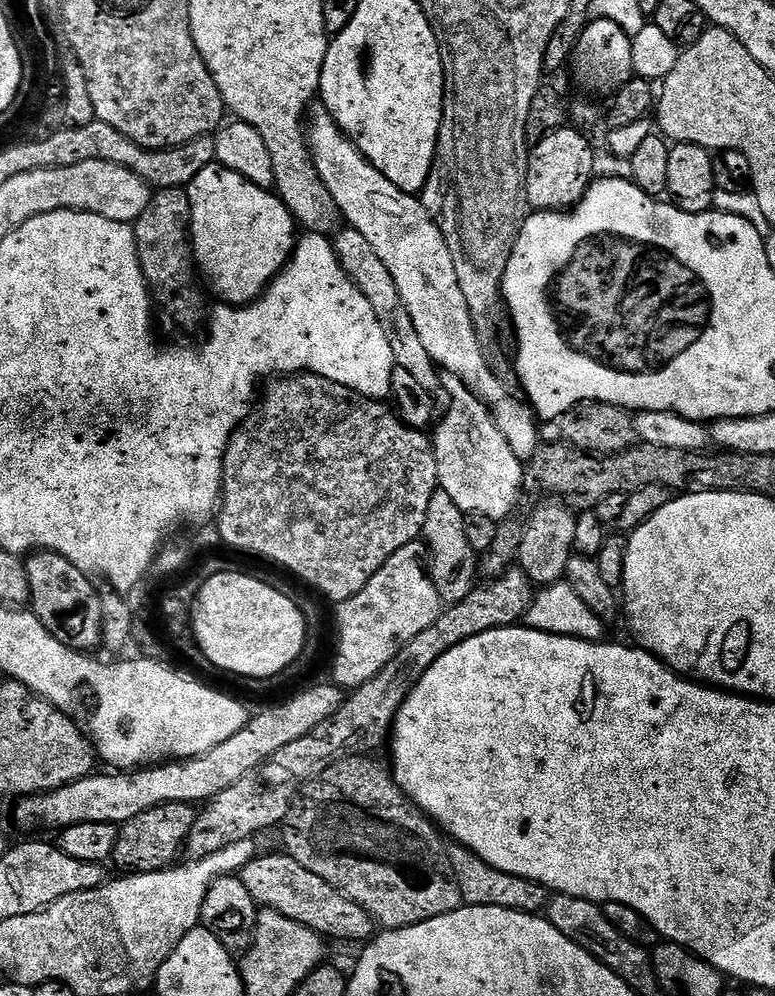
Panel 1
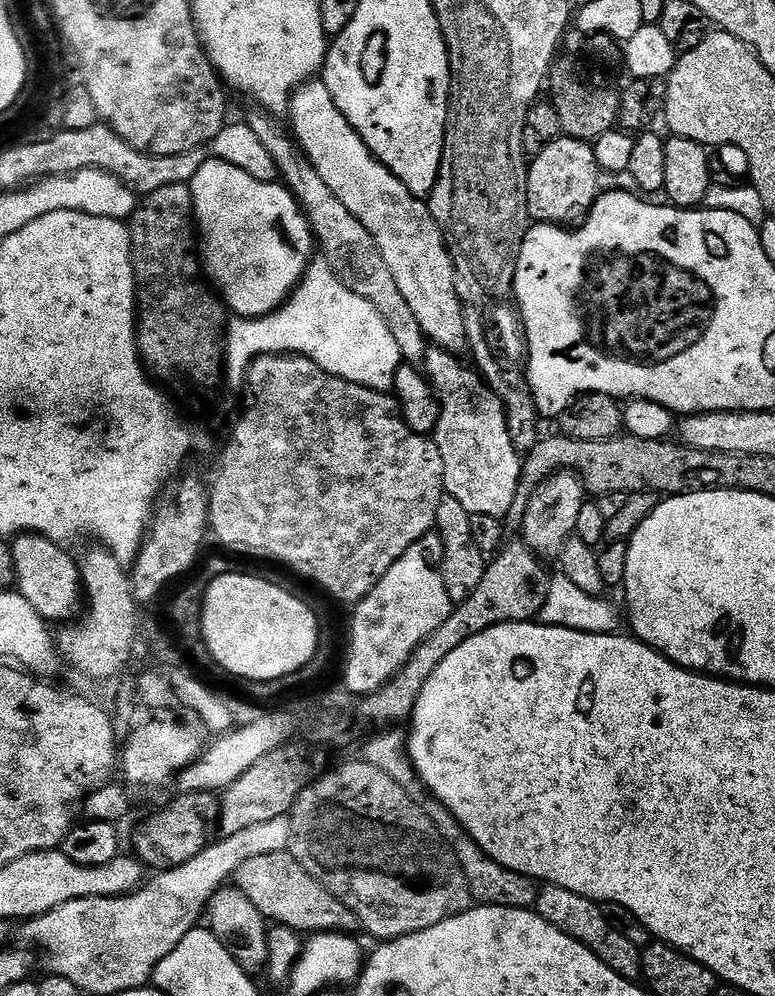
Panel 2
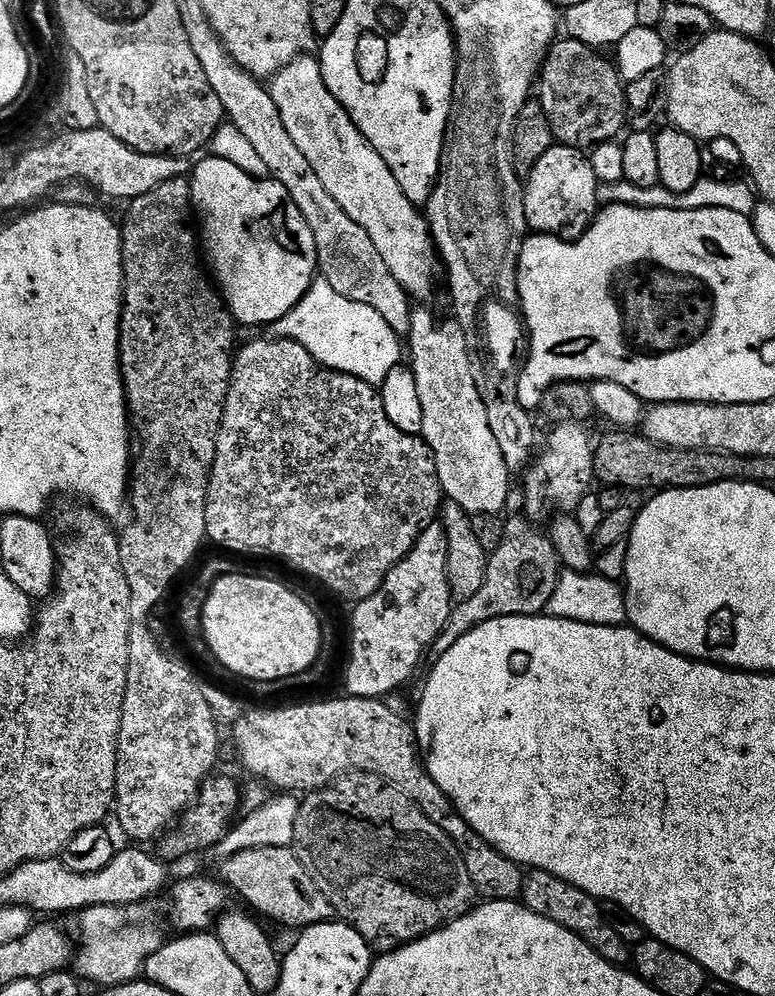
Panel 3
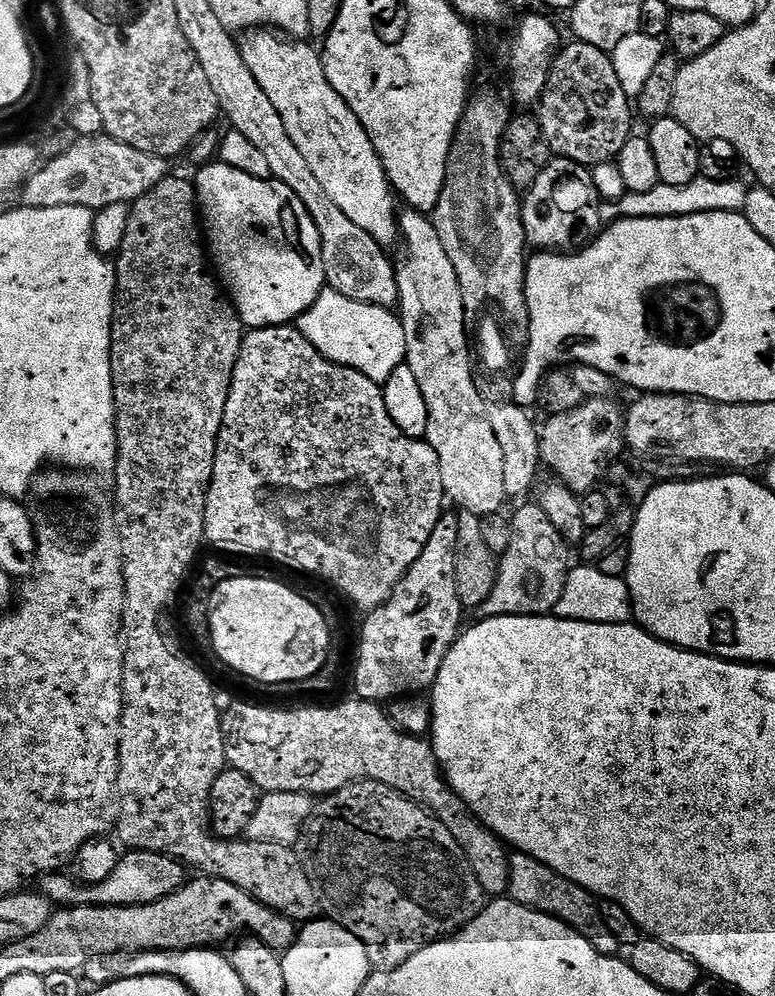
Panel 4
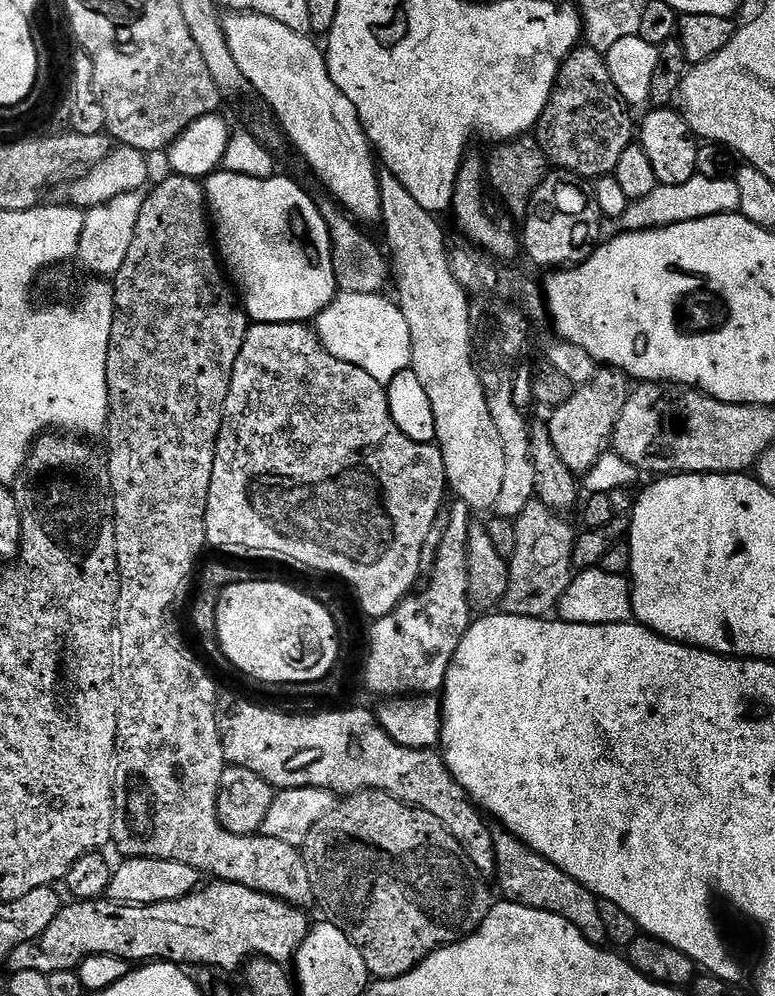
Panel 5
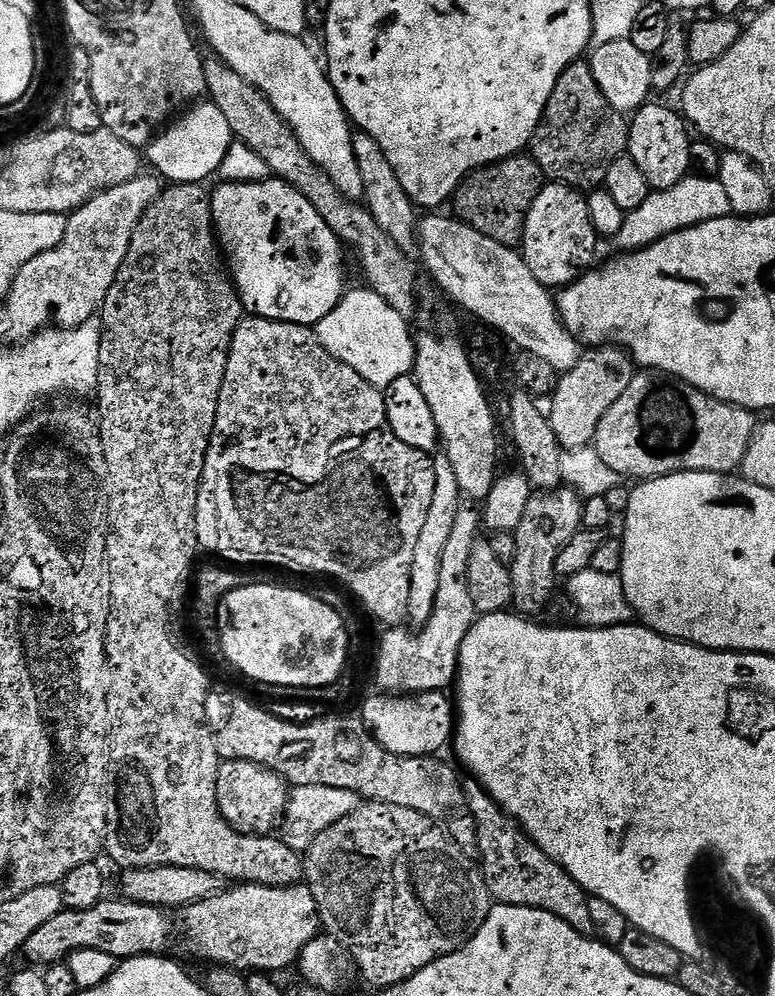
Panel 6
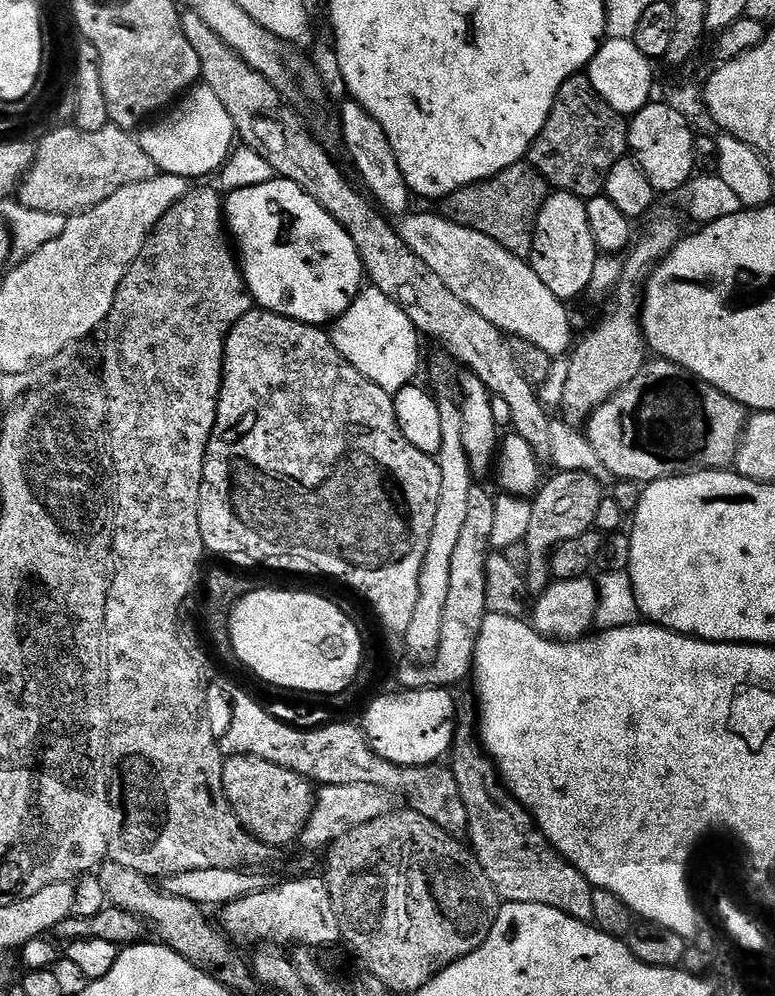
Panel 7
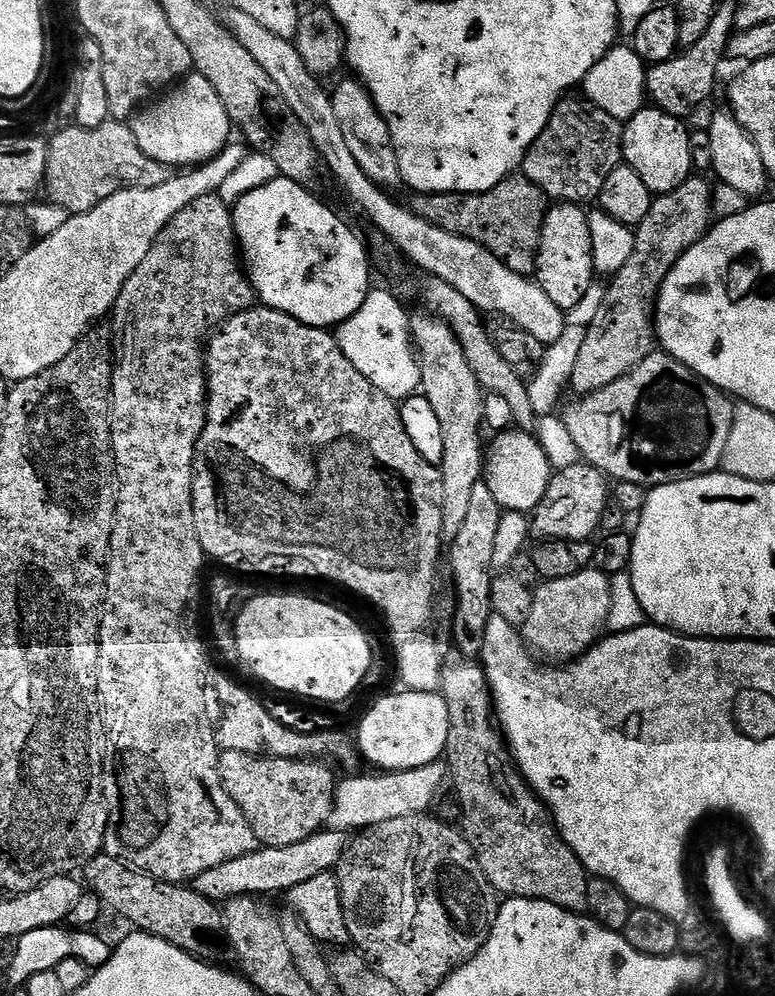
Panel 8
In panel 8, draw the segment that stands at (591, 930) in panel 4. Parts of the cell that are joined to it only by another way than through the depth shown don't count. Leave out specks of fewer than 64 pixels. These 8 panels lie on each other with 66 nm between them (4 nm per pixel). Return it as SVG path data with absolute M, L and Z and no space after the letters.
M459 659L453 664L452 661L445 663L444 671L440 673L439 693L444 696L450 714L450 730L444 756L450 773L450 784L456 787L460 812L464 815L464 841L474 850L482 874L501 897L541 900L567 912L587 913L586 890L590 873L584 869L584 863L576 857L574 850L570 850L568 843L560 837L560 831L552 823L548 809L529 788L520 769L516 767L516 761L508 751L505 737L494 719L492 692L488 689L483 667L475 659Z

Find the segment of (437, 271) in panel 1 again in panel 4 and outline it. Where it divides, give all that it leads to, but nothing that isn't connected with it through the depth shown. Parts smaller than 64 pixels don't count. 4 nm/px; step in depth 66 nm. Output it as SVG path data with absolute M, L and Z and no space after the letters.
M252 30L244 38L240 44L240 53L246 66L250 66L250 74L254 74L254 78L258 78L258 86L266 90L266 98L270 98L274 110L278 110L278 115L282 117L286 134L294 138L294 146L298 146L302 158L306 158L310 170L318 177L318 183L326 189L326 195L341 208L346 218L350 218L350 222L354 222L354 226L362 226L362 230L366 230L370 238L385 246L391 246L395 240L397 243L400 236L398 207L396 208L398 197L362 122L358 122L354 110L346 106L338 90L330 86L321 53L317 49L315 52L308 44L295 44L298 43L295 39L281 38L272 30Z

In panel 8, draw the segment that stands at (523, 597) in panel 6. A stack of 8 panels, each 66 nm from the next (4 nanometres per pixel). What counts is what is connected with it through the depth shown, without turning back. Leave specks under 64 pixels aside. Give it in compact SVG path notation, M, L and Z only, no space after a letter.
M587 462L566 466L553 475L545 497L531 513L531 531L546 540L592 540L600 532L600 519L609 502L610 480L599 468Z

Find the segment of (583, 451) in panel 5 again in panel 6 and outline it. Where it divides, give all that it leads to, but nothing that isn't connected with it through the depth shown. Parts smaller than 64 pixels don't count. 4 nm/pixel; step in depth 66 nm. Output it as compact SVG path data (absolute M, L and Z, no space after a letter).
M596 346L581 355L578 366L557 379L556 391L550 397L550 419L565 449L587 448L595 441L602 418L626 394L626 386L637 374L637 365L623 347Z

